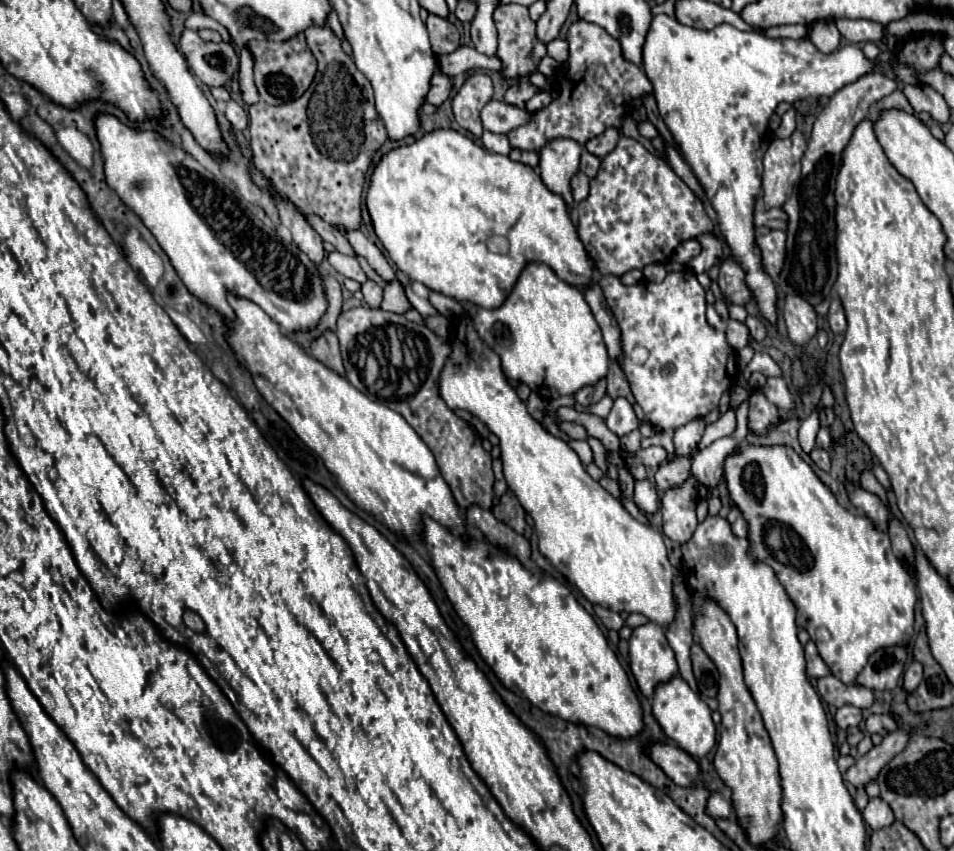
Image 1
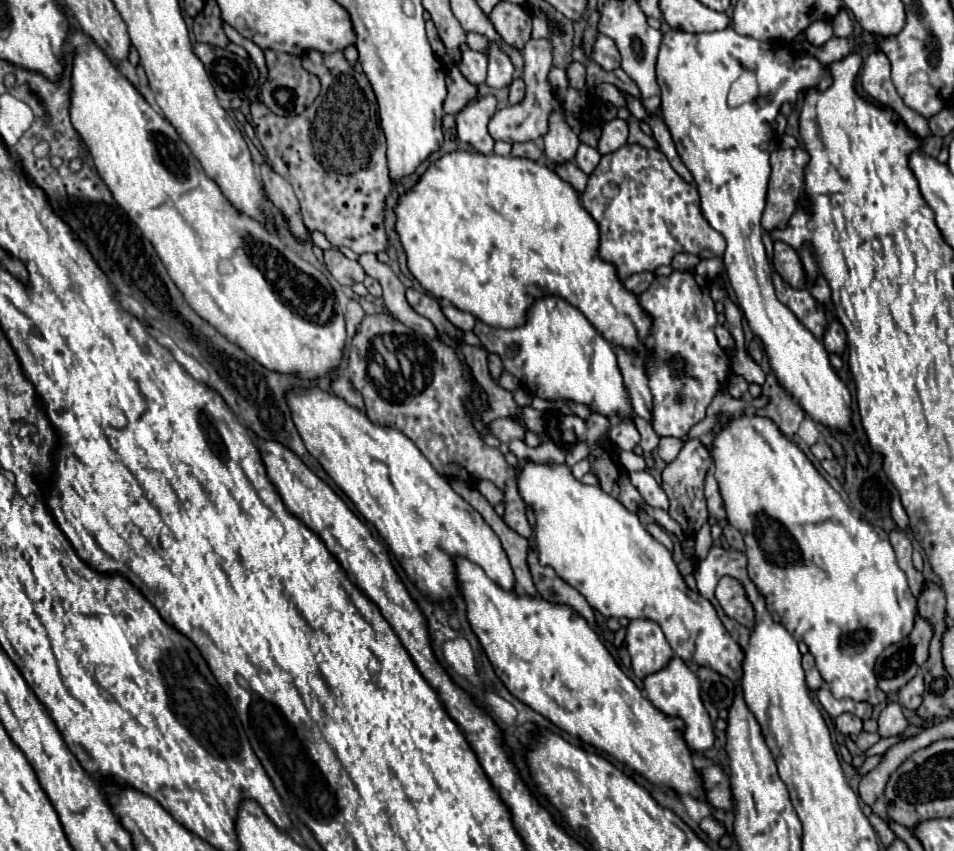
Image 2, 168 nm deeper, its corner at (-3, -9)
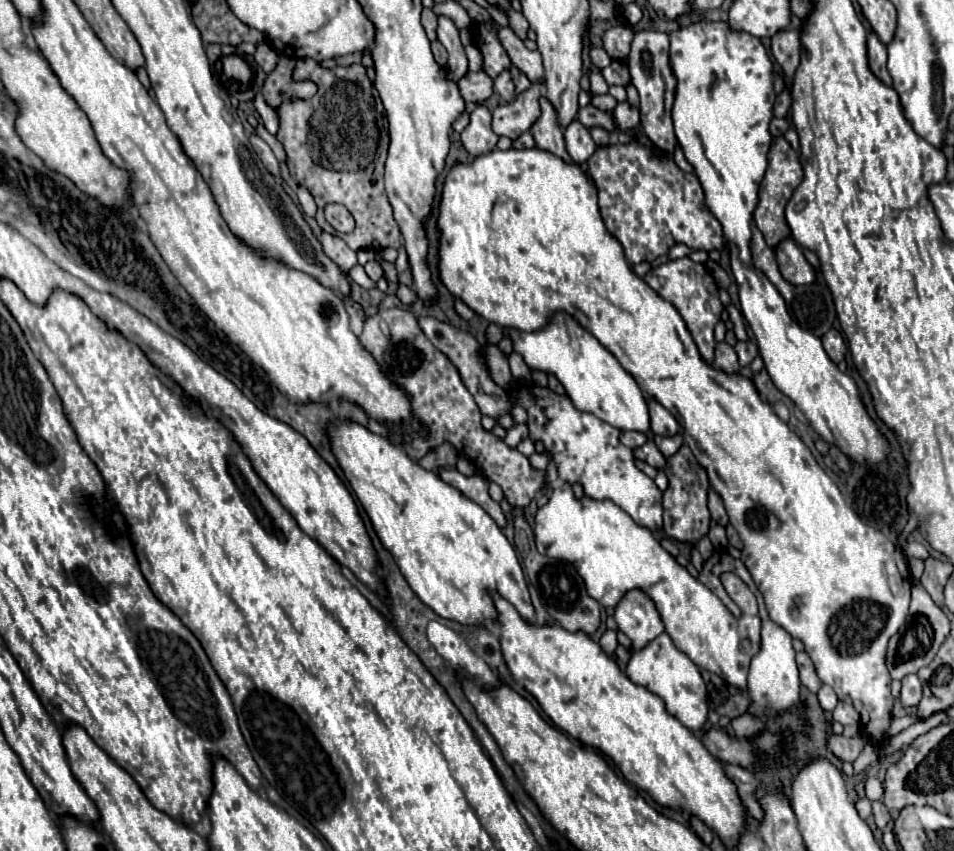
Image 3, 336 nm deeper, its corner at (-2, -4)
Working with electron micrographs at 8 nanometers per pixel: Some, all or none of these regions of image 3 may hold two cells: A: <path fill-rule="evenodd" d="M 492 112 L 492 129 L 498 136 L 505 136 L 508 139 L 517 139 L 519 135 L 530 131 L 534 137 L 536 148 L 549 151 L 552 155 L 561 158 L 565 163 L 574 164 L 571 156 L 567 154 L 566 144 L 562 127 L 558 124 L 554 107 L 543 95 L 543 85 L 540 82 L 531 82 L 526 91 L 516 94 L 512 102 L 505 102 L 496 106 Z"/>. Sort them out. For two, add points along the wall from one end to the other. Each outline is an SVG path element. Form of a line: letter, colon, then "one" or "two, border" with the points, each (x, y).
A: two, border (543, 95), (539, 99), (539, 116), (530, 127), (530, 130)

